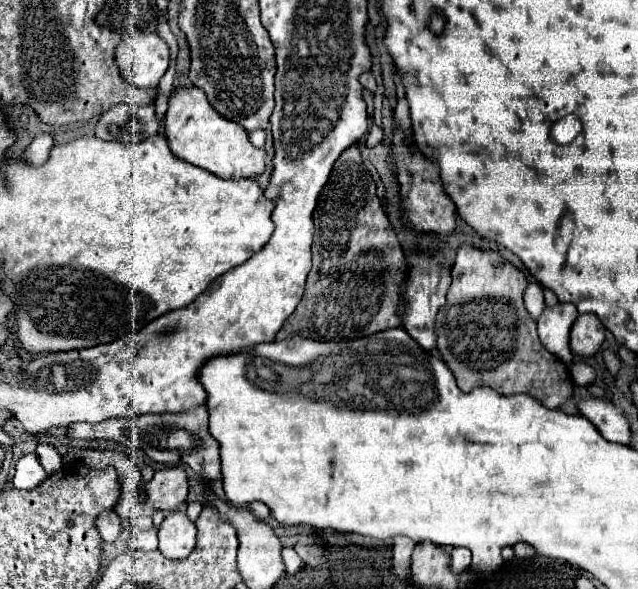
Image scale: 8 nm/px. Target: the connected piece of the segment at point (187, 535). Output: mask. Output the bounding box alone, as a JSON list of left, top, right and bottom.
[158,510,196,558]

